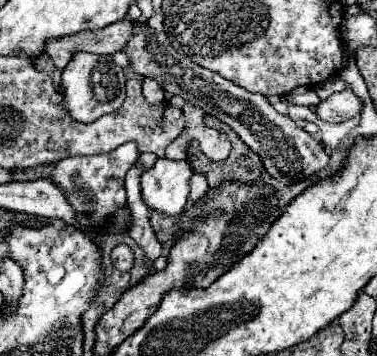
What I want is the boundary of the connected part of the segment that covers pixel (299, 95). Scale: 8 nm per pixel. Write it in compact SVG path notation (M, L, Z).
M294 88L286 100L290 104L302 104L302 106L318 106L320 98L316 96L316 92L312 88Z

